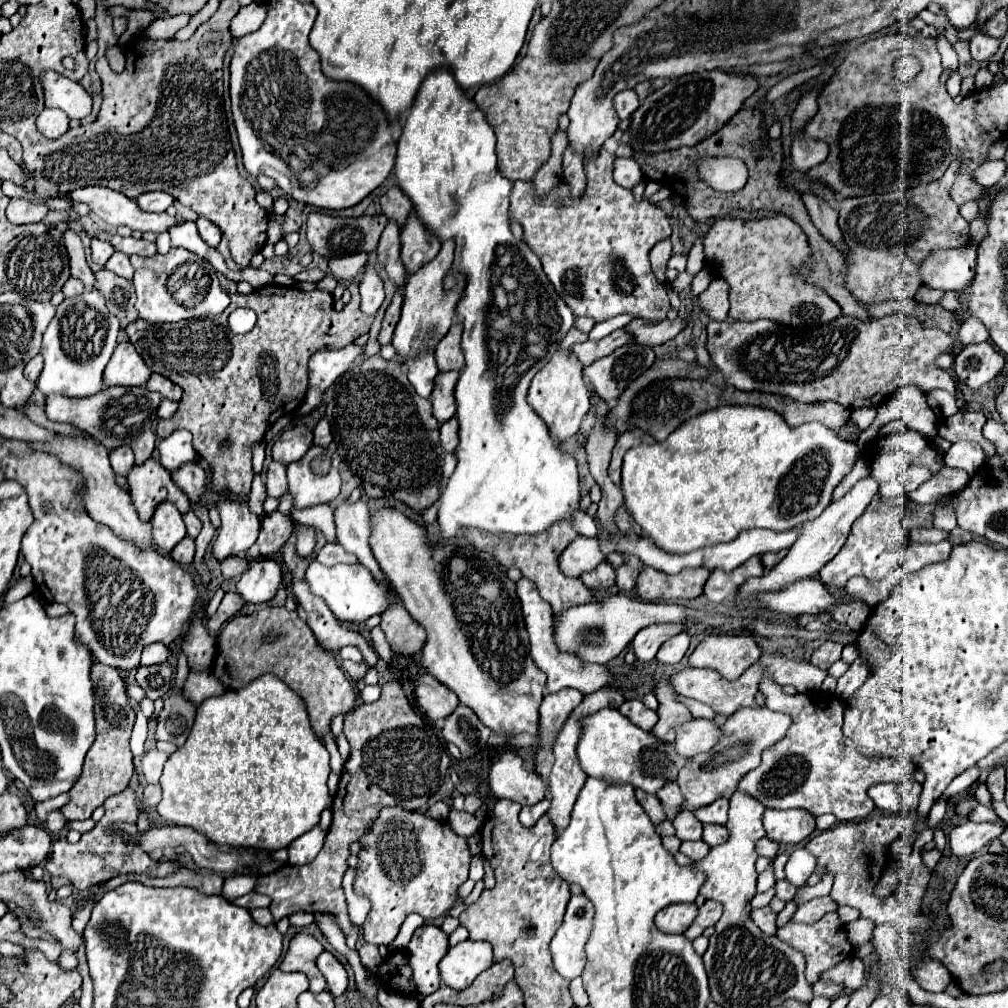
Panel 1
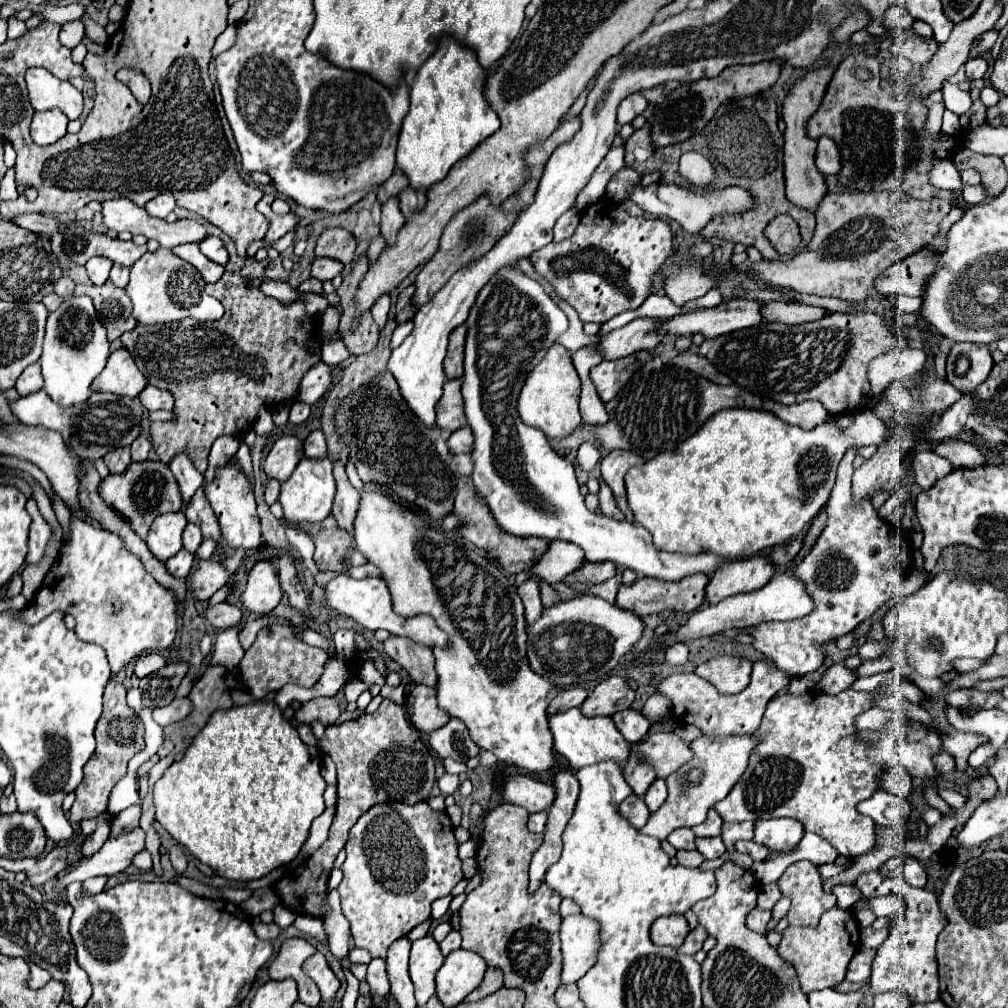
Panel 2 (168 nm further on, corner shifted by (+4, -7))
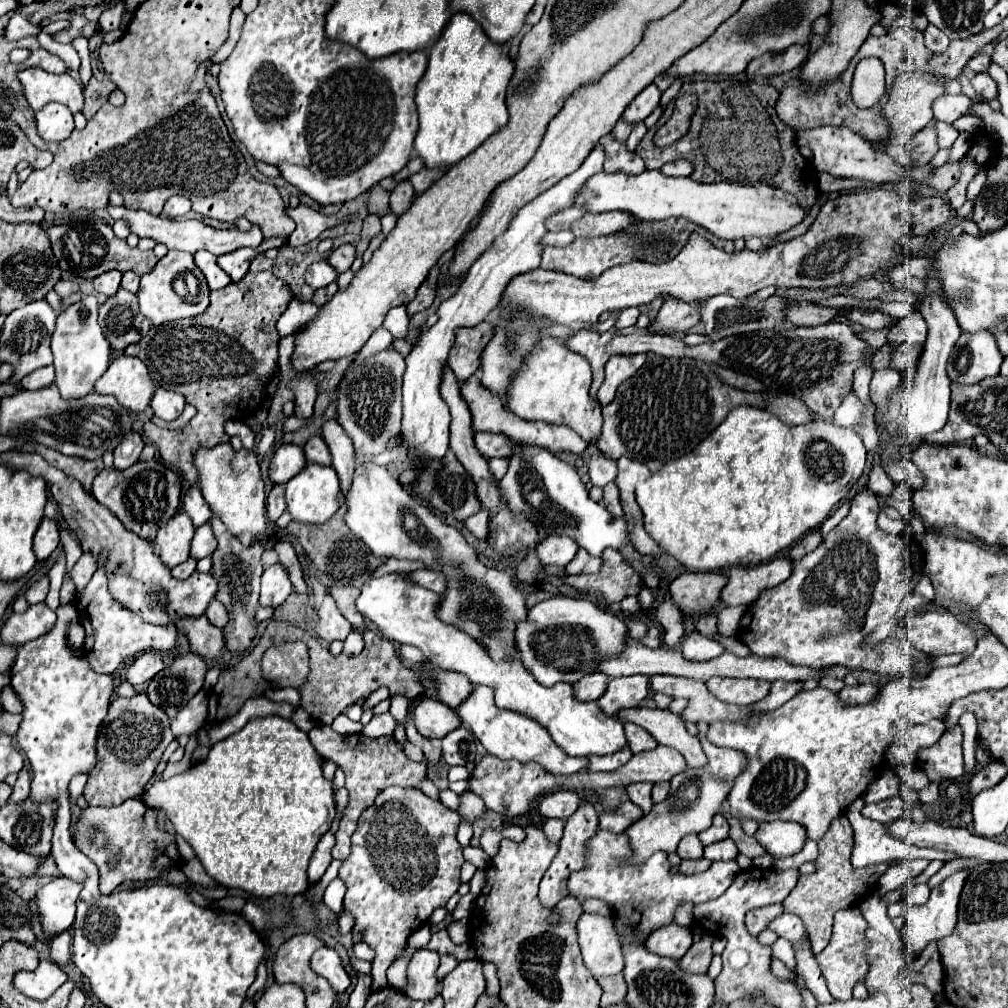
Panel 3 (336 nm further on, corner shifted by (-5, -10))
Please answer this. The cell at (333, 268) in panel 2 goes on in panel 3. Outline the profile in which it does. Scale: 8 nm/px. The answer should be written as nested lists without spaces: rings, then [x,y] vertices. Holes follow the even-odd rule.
[[[313,262],[307,272],[305,272],[305,282],[317,290],[317,288],[325,288],[329,286],[333,280],[337,280],[337,272],[331,270],[331,266],[327,262]]]

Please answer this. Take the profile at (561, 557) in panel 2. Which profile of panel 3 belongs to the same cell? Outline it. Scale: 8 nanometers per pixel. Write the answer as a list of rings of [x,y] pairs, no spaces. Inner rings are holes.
[[[549,534],[547,538],[543,538],[537,544],[537,554],[543,562],[543,566],[547,564],[557,564],[557,566],[567,566],[571,562],[571,558],[577,554],[579,546],[575,540],[567,538],[567,536],[559,536],[559,534]]]

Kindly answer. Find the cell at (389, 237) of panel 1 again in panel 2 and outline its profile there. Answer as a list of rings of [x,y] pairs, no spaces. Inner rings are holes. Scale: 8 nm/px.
[[[390,199],[382,207],[382,221],[380,221],[380,231],[382,237],[386,239],[386,245],[392,245],[406,221],[402,219],[402,213],[398,211],[398,199]]]

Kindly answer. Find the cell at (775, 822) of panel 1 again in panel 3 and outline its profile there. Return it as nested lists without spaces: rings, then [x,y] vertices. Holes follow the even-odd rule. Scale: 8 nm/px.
[[[763,822],[759,824],[755,838],[767,854],[783,858],[797,854],[805,844],[807,834],[797,822]]]

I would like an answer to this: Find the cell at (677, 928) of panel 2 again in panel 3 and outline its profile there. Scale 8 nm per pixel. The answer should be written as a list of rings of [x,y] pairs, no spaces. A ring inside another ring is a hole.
[[[675,922],[655,930],[645,942],[649,952],[653,952],[657,956],[673,958],[673,960],[681,960],[685,956],[685,952],[691,948],[691,944],[693,944],[691,930],[683,928]]]

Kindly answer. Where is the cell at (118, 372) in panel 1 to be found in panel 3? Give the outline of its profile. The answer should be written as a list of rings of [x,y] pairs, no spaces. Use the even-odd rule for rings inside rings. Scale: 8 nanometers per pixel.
[[[121,354],[111,362],[103,378],[95,382],[95,392],[115,396],[131,412],[143,412],[155,394],[155,384],[139,358]]]

